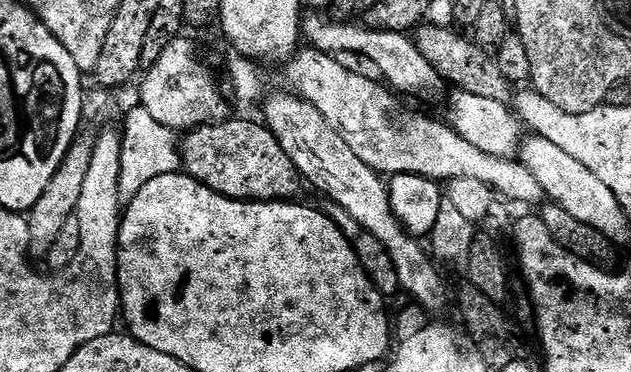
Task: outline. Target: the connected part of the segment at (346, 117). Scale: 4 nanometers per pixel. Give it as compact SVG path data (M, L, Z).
M303 47L286 62L285 68L290 92L313 103L313 107L317 107L317 111L321 111L327 122L342 135L345 143L349 143L353 155L369 163L376 173L421 175L440 183L458 177L477 179L477 183L485 183L500 198L508 197L519 205L538 206L544 200L541 183L533 179L522 160L489 155L473 147L473 143L466 141L452 126L450 129L429 117L401 114L400 98L386 84L345 71L338 56L314 47Z

